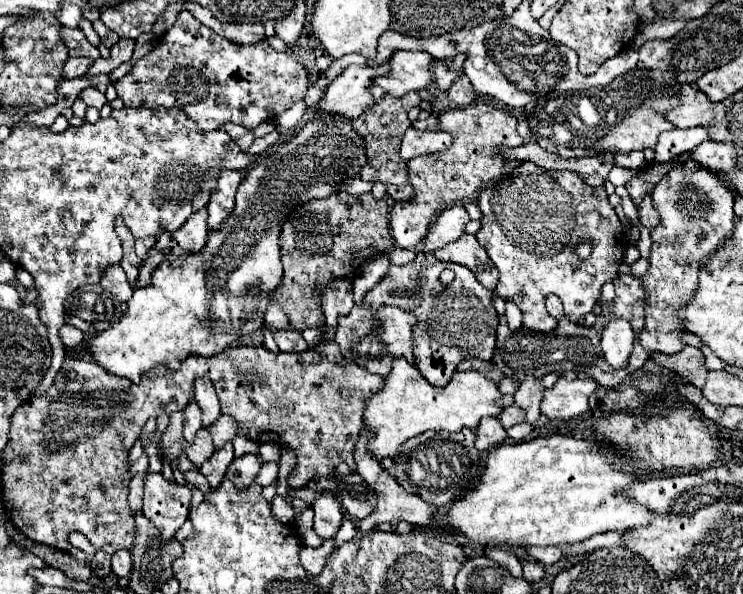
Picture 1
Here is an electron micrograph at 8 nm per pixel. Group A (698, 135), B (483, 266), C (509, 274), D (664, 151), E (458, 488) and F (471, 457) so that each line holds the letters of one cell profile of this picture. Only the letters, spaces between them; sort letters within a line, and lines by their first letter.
A D
B
C
E F

